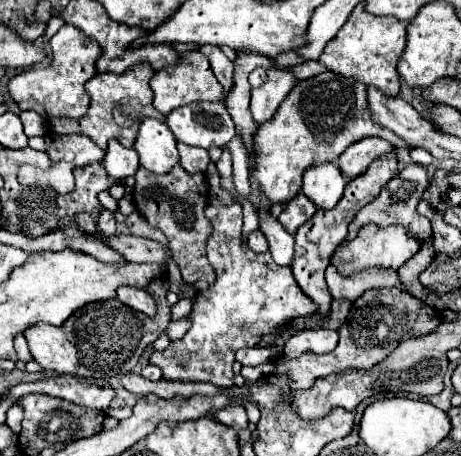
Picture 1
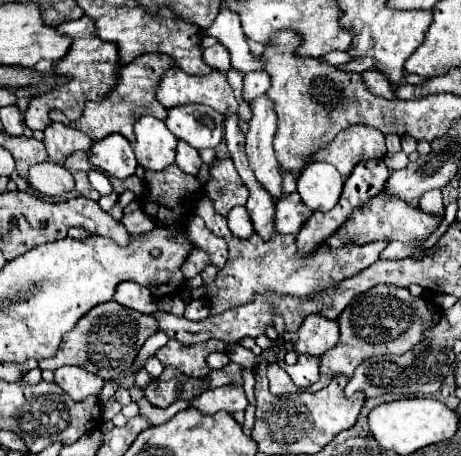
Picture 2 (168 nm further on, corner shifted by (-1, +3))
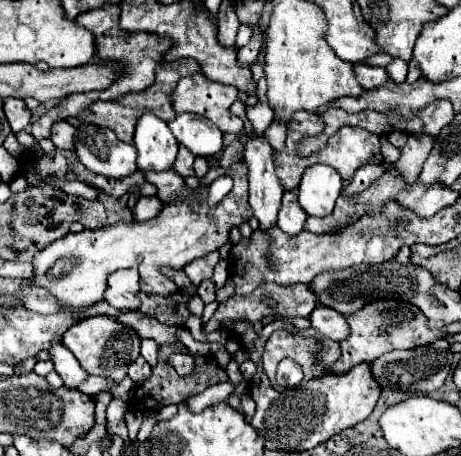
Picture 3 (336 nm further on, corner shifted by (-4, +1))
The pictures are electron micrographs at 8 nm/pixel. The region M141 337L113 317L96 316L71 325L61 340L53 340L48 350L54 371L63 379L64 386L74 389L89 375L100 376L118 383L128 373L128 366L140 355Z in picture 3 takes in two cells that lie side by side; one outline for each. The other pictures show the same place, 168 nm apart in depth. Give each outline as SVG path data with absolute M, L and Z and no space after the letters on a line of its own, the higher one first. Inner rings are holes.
M96 316L71 325L61 338L62 344L78 359L89 375L100 376L108 382L118 383L128 373L128 366L140 355L141 337L113 317Z
M53 340L47 350L49 359L54 364L54 371L63 379L64 386L74 389L89 377L78 363L78 359L62 344L61 340Z

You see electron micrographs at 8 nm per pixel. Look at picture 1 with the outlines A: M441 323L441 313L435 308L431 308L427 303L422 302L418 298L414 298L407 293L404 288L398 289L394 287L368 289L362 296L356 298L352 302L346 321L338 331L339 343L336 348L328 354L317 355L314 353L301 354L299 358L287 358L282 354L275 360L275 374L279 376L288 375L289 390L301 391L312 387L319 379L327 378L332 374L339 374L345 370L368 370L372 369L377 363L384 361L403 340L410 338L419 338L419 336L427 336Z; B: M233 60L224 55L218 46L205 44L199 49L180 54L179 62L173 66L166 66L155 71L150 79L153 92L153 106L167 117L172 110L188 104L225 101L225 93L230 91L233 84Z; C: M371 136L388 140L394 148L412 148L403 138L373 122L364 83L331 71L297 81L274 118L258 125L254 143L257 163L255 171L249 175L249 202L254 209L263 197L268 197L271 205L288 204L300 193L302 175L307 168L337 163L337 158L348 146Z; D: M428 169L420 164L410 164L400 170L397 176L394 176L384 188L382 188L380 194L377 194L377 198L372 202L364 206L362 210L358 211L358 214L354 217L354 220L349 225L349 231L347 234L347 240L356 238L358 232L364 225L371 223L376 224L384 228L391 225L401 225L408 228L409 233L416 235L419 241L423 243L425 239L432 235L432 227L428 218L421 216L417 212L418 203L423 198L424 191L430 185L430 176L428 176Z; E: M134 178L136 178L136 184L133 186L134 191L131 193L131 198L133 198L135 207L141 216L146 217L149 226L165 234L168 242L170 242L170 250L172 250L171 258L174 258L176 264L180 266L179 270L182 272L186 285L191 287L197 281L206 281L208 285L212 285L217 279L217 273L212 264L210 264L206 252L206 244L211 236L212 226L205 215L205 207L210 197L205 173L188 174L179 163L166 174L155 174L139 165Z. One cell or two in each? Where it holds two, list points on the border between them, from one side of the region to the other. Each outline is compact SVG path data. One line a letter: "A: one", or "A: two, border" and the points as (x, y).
A: one
B: two, border (198, 50), (207, 58), (213, 75), (225, 92)
C: one
D: one
E: one

